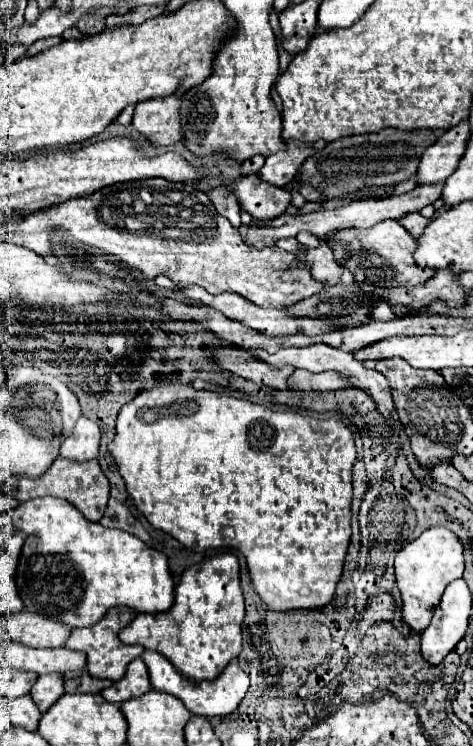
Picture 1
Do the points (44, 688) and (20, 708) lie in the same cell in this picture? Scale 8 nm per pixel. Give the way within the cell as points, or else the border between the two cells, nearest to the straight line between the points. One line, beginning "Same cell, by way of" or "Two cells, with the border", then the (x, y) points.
Two cells, with the border (29, 694), (32, 697), (34, 704), (38, 706), (42, 714)

